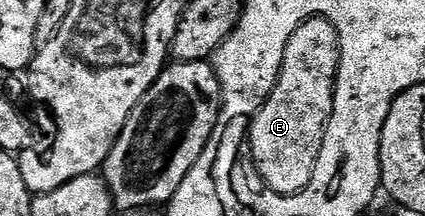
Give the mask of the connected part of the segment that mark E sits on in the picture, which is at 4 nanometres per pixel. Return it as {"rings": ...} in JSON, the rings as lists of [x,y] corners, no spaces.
{"rings":[[[321,16],[305,20],[288,40],[276,88],[250,120],[248,144],[267,189],[292,196],[310,184],[334,108],[334,82],[341,61],[341,40],[334,24]]]}

